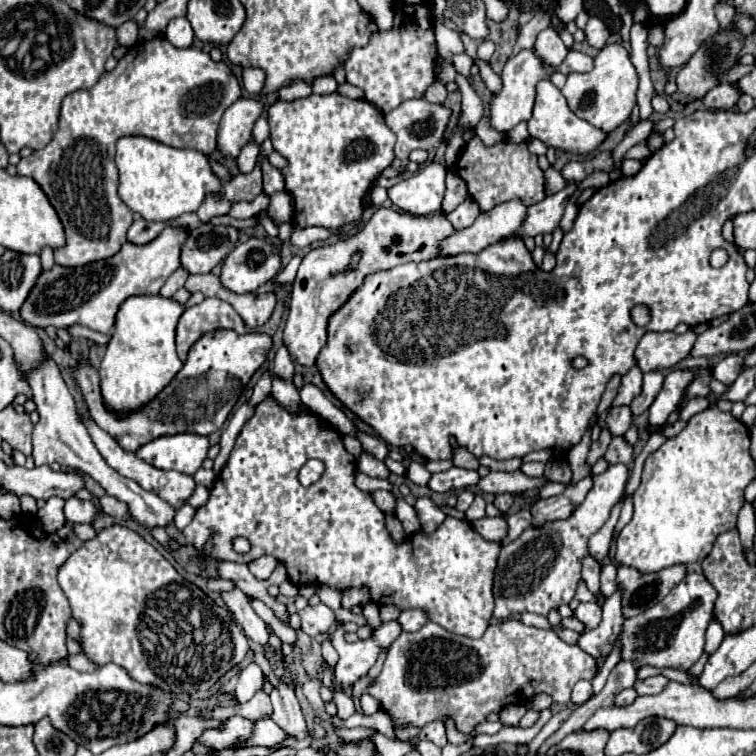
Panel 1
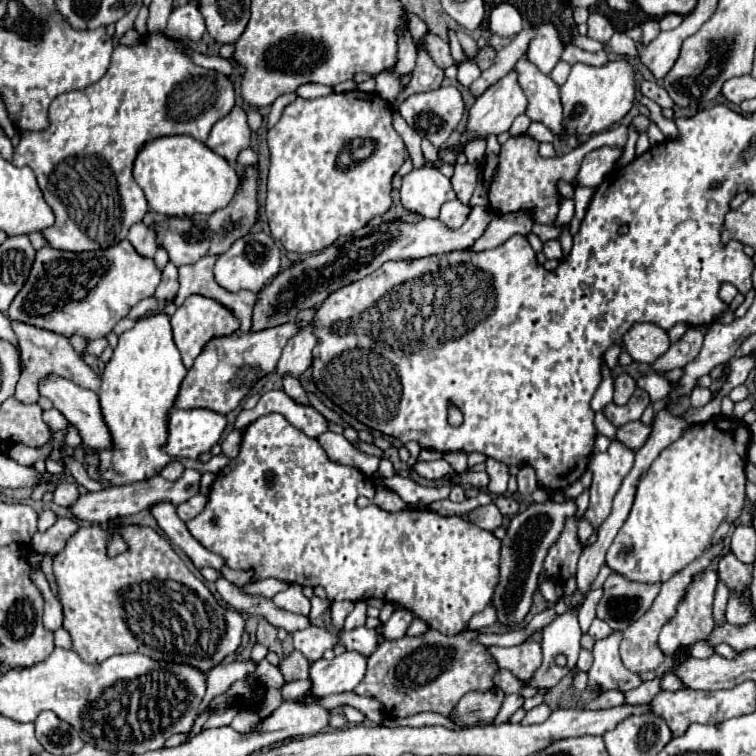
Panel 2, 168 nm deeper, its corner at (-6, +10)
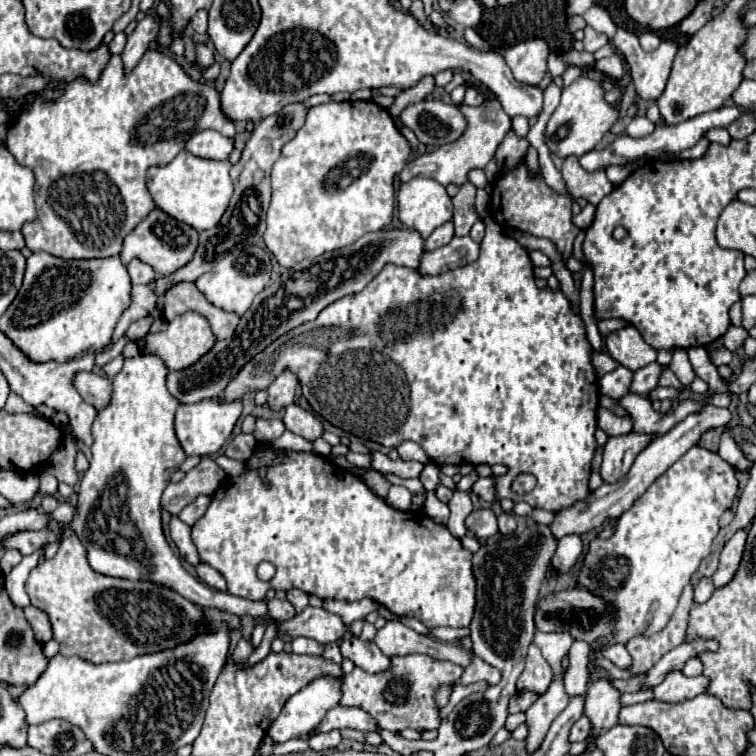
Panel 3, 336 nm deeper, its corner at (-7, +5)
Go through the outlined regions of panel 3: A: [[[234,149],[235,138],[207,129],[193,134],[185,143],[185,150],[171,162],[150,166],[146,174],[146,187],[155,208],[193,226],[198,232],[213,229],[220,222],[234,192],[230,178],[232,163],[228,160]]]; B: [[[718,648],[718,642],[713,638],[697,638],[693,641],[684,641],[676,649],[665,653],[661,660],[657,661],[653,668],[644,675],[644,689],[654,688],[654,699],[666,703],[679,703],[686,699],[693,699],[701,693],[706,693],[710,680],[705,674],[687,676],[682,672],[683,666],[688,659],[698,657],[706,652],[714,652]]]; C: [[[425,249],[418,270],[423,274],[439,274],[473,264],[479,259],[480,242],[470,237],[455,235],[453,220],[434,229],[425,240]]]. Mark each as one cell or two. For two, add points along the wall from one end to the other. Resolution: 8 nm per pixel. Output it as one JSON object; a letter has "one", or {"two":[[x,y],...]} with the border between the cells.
{"A":{"two":[[185,150],[203,158],[227,160]]},"B":{"two":[[681,670],[673,670],[654,688]]},"C":{"two":[[456,236],[447,244],[426,252]]}}

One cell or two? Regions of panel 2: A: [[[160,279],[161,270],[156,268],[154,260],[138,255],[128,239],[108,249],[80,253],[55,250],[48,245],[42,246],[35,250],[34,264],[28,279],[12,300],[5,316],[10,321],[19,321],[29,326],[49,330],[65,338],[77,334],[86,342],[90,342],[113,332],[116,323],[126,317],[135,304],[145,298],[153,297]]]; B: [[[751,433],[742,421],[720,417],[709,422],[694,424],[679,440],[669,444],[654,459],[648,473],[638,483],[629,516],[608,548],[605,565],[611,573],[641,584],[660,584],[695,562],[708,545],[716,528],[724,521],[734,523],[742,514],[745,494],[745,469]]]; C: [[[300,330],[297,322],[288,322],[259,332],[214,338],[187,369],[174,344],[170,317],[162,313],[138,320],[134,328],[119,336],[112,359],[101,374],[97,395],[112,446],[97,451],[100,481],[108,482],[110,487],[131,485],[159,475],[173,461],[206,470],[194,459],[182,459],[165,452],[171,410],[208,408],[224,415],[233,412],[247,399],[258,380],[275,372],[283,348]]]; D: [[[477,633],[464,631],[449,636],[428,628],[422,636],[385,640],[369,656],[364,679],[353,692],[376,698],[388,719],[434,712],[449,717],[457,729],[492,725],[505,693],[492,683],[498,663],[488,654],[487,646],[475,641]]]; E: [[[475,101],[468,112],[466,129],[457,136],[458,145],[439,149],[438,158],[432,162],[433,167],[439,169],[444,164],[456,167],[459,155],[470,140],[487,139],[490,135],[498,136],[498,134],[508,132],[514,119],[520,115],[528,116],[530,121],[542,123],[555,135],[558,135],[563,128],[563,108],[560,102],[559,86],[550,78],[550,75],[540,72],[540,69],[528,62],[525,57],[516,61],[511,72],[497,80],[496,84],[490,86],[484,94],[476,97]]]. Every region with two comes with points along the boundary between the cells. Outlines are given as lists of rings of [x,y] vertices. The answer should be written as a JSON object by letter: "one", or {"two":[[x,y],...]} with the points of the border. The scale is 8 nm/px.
{"A":"one","B":"one","C":{"two":[[187,369],[181,380],[172,406],[173,408]]},"D":{"two":[[495,687],[486,690],[468,691],[454,706],[449,717]]},"E":{"two":[[513,70],[516,75],[517,84],[522,89],[526,98],[525,114]]}}

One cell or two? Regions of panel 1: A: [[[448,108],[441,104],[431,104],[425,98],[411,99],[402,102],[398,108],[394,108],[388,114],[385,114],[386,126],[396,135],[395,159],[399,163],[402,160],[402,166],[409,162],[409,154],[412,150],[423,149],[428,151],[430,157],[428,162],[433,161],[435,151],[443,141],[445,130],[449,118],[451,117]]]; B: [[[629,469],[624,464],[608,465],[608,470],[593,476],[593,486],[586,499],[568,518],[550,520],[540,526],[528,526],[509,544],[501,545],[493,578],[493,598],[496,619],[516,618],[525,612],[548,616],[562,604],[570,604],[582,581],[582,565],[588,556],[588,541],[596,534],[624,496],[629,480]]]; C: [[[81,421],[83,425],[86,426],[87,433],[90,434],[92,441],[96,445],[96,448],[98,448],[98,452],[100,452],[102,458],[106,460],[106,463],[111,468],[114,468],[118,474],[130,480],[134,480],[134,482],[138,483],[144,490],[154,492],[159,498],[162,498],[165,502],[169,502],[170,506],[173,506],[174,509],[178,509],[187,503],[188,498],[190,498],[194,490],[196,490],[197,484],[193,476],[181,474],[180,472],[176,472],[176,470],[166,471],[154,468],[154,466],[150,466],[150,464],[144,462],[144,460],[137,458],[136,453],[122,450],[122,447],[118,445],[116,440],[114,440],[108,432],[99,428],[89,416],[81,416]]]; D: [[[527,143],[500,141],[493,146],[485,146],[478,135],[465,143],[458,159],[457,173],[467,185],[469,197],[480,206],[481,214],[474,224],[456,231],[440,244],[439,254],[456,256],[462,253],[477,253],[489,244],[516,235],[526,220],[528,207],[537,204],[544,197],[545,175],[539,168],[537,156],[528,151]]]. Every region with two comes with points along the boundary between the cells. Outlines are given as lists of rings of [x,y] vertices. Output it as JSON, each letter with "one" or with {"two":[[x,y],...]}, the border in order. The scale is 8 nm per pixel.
{"A":"one","B":"one","C":"one","D":{"two":[[529,206],[520,198],[512,198],[497,203],[490,209],[481,212]]}}

